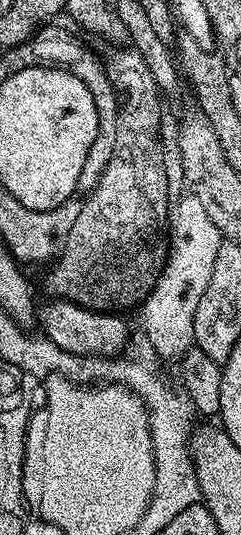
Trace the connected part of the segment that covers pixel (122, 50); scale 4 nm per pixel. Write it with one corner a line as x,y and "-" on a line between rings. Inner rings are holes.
113,44
108,47
109,51
103,54
107,78
114,86
115,96
118,100
118,119
116,121
116,143
114,155
106,166
97,186
85,198
83,210
76,223
72,225
71,232
67,235
67,240
63,244
61,251
57,254
52,263
53,271
49,274
49,286
54,290
56,297
62,302
70,302
76,306
83,306
86,310
96,310
98,312
125,312
121,310
136,311
151,296
155,284
165,267
165,261
169,258
169,220
171,217
171,197
169,198
169,174
165,171
165,154
161,151
161,102
163,95
158,90
155,77
151,76
151,71
143,62
143,57
139,51
133,49
129,44

